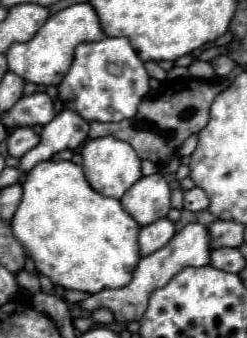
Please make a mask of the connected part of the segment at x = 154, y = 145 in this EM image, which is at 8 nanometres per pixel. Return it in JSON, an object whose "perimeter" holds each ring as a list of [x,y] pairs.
{"perimeter":[[[188,78],[188,84],[182,84],[182,90],[170,90],[162,92],[160,96],[152,100],[142,100],[138,106],[138,112],[130,120],[122,122],[92,122],[90,124],[90,138],[100,138],[100,136],[114,136],[118,140],[128,142],[142,160],[152,160],[158,166],[164,166],[182,146],[182,142],[200,132],[206,122],[208,122],[208,110],[210,104],[214,102],[216,94],[224,92],[230,86],[228,80],[194,80]]]}

